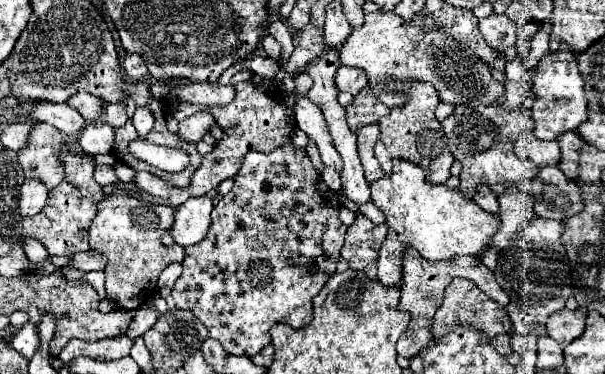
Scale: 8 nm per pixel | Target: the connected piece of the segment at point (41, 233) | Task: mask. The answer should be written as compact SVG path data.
M68 148L62 150L60 158L64 162L64 172L66 172L62 184L50 190L48 204L42 208L40 214L22 220L22 230L24 234L38 238L46 246L48 254L72 256L72 254L90 250L88 224L94 218L96 204L104 198L104 192L102 192L102 186L92 178L94 158L72 154Z

